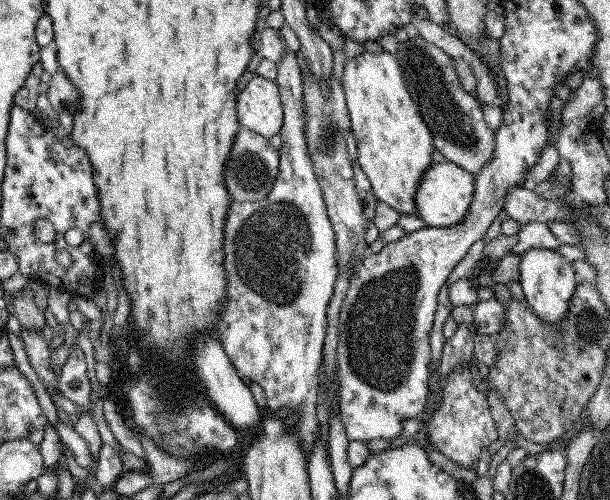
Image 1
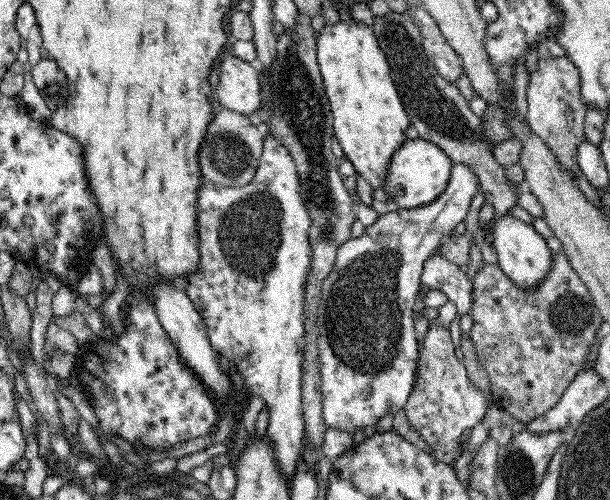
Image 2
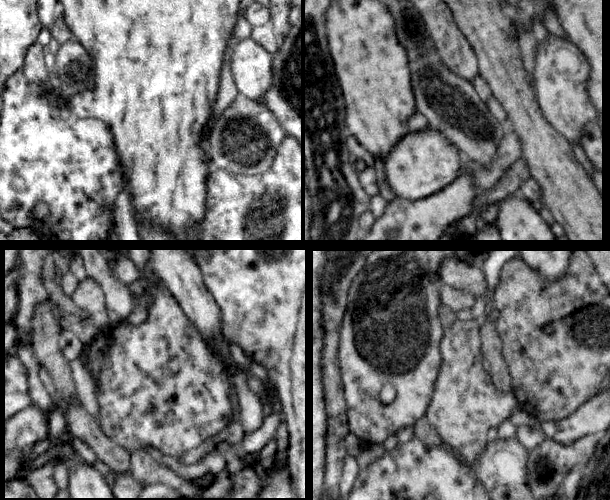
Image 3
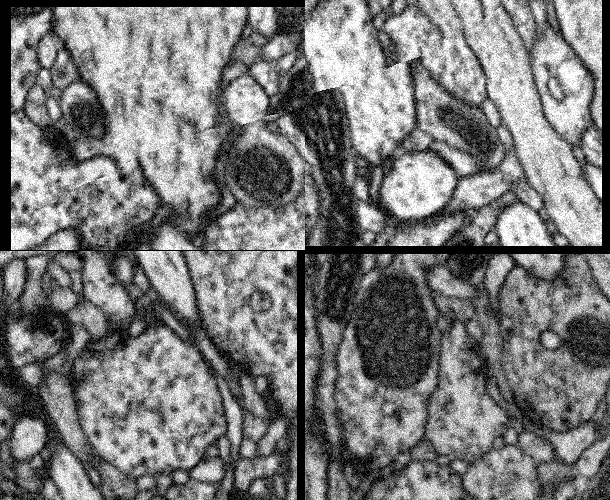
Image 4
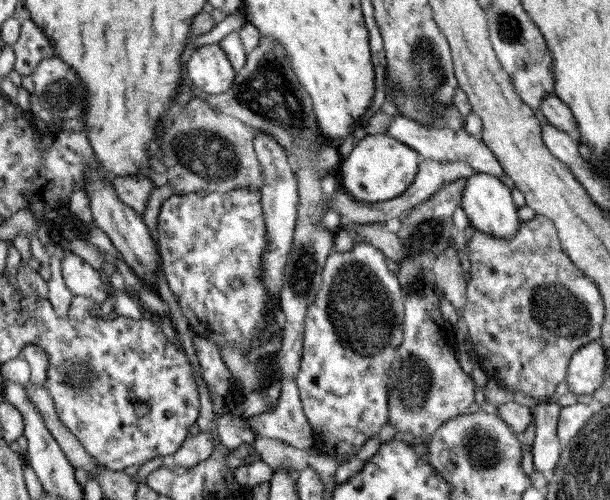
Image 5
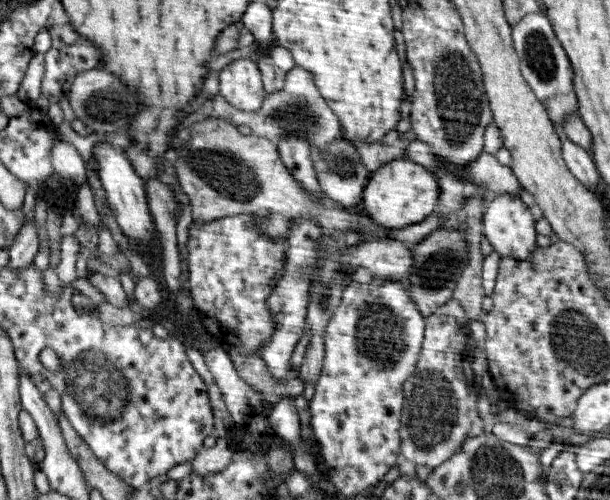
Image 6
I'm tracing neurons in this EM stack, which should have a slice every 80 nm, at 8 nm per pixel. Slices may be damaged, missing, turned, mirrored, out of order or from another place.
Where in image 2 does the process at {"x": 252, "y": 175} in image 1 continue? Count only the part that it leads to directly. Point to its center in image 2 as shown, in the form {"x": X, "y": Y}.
{"x": 230, "y": 156}

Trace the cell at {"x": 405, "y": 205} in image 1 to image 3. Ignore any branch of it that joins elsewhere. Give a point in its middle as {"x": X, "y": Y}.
{"x": 372, "y": 68}

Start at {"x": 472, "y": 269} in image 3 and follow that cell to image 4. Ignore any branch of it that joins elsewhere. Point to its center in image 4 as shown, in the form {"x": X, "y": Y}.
{"x": 440, "y": 279}

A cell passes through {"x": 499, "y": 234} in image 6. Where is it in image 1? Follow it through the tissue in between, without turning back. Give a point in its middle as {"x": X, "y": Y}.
{"x": 547, "y": 280}

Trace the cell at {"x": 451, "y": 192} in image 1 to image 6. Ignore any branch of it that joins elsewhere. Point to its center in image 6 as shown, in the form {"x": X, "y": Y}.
{"x": 399, "y": 193}

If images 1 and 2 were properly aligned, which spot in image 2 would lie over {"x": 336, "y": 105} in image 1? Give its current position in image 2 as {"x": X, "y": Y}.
{"x": 316, "y": 88}

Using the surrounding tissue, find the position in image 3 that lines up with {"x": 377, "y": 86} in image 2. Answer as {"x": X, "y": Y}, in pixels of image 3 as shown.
{"x": 391, "y": 76}

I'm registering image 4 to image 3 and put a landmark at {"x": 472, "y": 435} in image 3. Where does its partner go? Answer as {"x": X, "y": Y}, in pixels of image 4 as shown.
{"x": 476, "y": 449}

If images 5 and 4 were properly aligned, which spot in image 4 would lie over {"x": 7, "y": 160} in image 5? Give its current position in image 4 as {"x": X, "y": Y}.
{"x": 36, "y": 181}

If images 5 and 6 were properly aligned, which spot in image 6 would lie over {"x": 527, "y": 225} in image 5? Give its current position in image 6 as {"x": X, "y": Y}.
{"x": 553, "y": 256}

